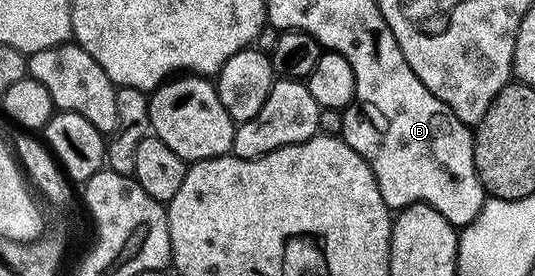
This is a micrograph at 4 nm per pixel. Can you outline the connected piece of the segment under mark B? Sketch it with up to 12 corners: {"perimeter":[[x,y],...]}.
{"perimeter":[[353,61],[344,141],[392,212],[482,212],[473,127],[408,66]]}

